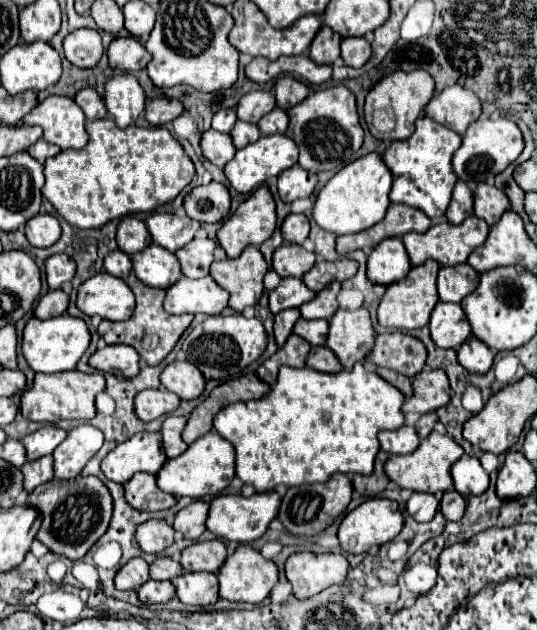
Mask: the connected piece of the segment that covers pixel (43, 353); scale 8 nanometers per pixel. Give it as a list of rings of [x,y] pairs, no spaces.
[[[62,314],[48,320],[30,318],[22,334],[22,354],[28,366],[34,372],[44,372],[44,374],[74,370],[80,356],[86,352],[88,344],[90,344],[90,332],[86,322],[82,318],[72,318],[70,314]]]

